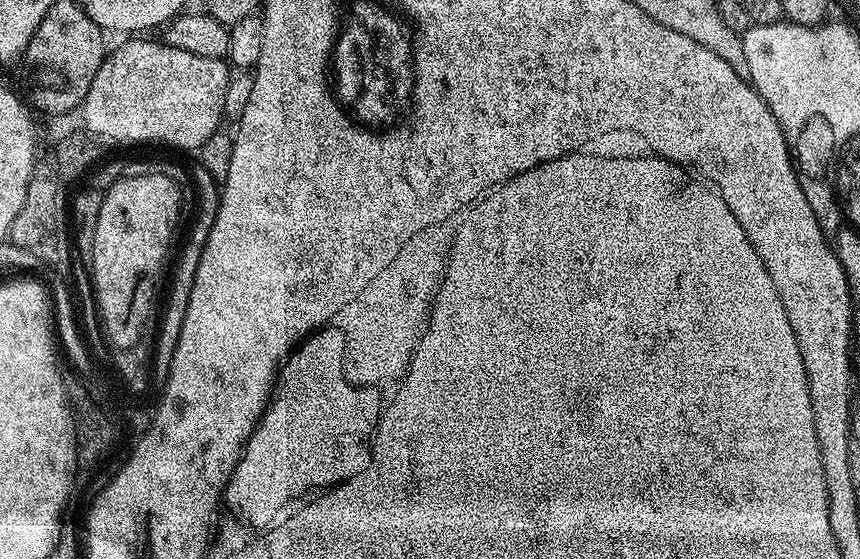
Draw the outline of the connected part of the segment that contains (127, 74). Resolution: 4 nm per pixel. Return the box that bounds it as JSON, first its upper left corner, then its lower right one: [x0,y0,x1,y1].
[87,38,229,150]

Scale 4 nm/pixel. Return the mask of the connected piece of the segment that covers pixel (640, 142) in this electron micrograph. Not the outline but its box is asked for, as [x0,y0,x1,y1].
[538,124,760,254]

